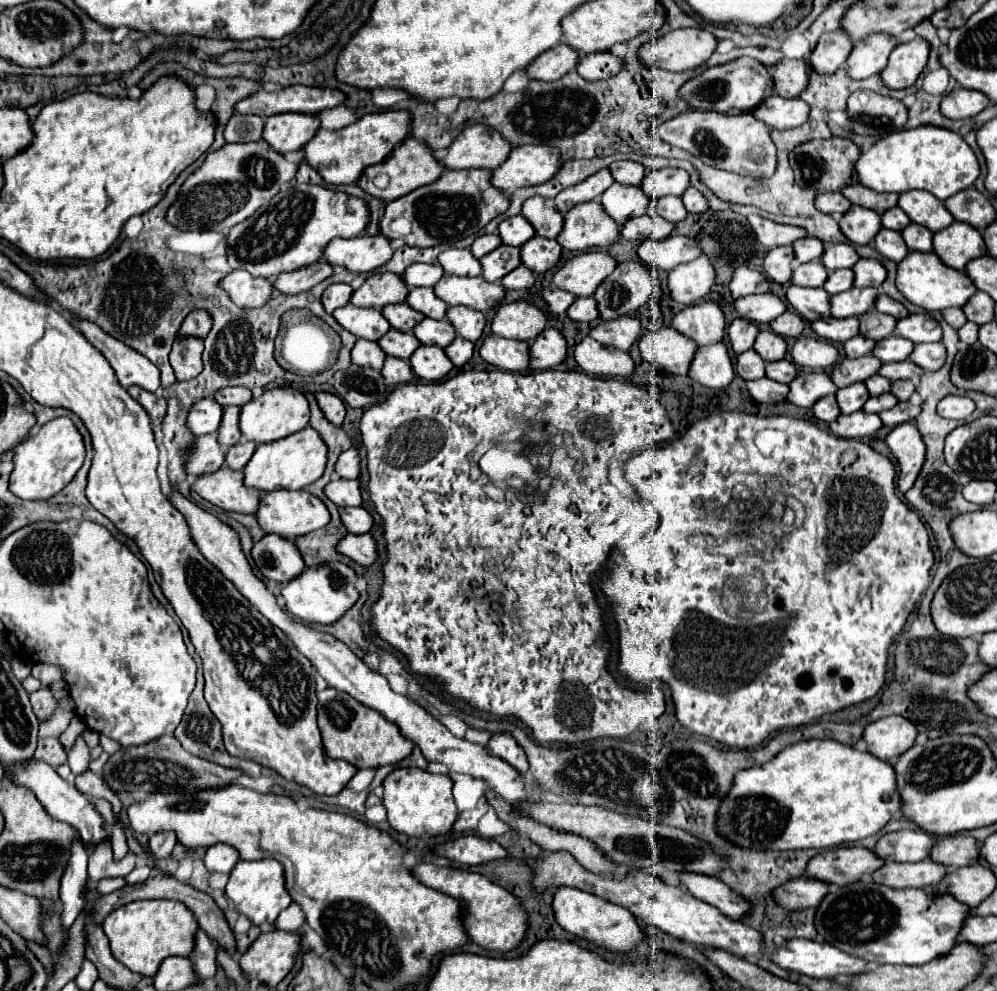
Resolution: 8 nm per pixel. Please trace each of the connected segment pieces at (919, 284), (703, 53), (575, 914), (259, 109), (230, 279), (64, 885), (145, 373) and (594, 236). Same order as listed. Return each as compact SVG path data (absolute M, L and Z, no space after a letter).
M910 251L900 263L896 273L896 289L912 303L926 311L942 311L946 307L964 307L966 301L976 293L974 283L964 271L946 267L936 253L918 253Z
M676 29L644 43L638 57L650 69L696 69L714 53L716 37L704 29Z
M560 887L554 895L552 907L554 907L556 923L562 929L566 929L568 933L572 933L580 939L586 939L588 943L604 947L612 953L620 953L620 955L630 953L644 939L640 925L636 923L636 919L632 917L632 913L628 909L622 909L620 905L612 905L600 897L592 897L592 893L584 893L580 889L572 889L572 887L566 887L566 889Z
M292 85L278 91L256 91L250 97L238 101L234 105L234 113L252 113L260 117L270 117L278 113L320 113L324 109L342 105L346 99L344 93L336 89L320 89L320 87L304 87L304 85Z
M232 271L220 279L220 289L228 293L234 305L242 309L262 307L272 295L272 283L262 277L252 277L246 271Z
M78 837L72 839L70 859L64 867L64 877L60 881L60 901L62 901L62 925L64 929L70 929L70 925L76 921L84 907L84 887L88 883L88 851L78 841Z
M78 321L74 325L106 357L106 361L110 363L110 367L116 373L118 383L124 389L128 389L130 385L136 385L136 387L150 391L150 393L158 391L160 371L144 355L122 345L122 341L110 337L108 333L104 333L98 325L92 325L90 321Z
M598 201L572 207L564 215L564 229L556 241L566 251L586 251L592 247L608 247L620 235L620 225L612 221Z

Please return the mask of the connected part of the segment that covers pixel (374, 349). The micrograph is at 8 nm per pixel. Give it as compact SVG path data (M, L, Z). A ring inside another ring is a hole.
M358 339L358 341L356 341L350 357L352 357L352 363L356 363L356 365L360 365L360 367L372 367L372 369L376 369L376 371L382 369L384 359L386 359L384 351L382 351L376 343L364 341L364 339Z

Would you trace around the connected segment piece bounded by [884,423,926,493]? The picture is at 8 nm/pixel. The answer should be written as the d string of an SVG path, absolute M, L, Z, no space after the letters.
M902 423L894 427L884 441L898 461L898 489L906 493L914 485L926 457L922 437L912 423Z

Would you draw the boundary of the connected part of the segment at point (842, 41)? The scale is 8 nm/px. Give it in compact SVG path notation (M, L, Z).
M844 31L824 33L816 45L816 49L810 53L810 67L820 75L832 75L840 69L840 65L846 63L846 57L852 51L852 41Z

